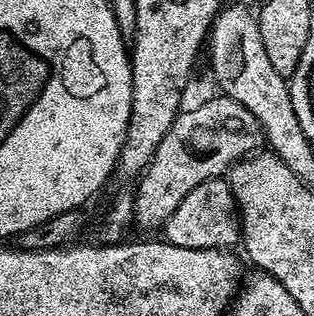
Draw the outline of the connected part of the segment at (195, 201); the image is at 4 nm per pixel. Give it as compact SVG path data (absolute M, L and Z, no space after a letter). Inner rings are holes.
M228 180L199 183L199 187L171 211L171 219L167 219L163 227L163 237L175 247L232 250L233 244L241 241L241 213Z

